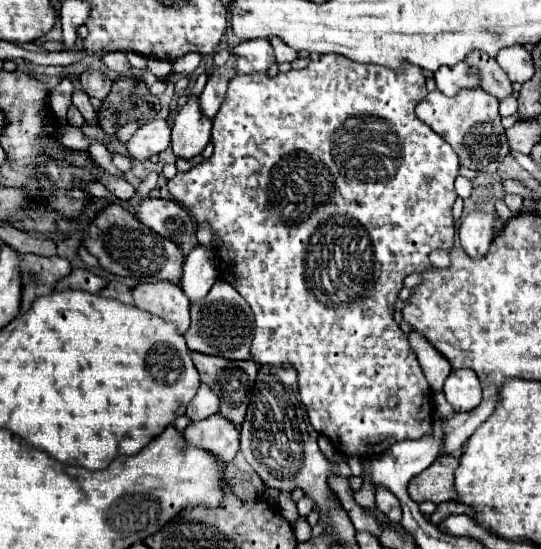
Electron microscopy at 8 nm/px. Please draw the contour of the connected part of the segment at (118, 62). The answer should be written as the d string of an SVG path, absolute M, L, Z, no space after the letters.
M108 52L108 54L102 58L102 62L104 62L110 70L114 70L114 72L124 72L124 70L130 70L130 68L132 68L124 52Z

